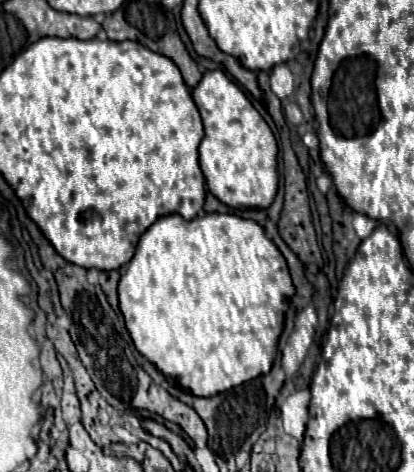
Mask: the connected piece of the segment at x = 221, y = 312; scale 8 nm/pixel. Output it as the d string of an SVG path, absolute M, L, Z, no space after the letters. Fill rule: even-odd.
M201 212L192 221L186 221L182 215L166 215L160 217L156 223L152 223L140 237L136 255L132 261L126 265L126 271L122 273L120 285L118 285L118 297L120 297L120 311L126 321L126 329L130 331L130 337L136 345L136 349L156 365L158 371L162 371L166 377L172 381L180 383L184 389L190 389L196 397L212 397L214 393L222 393L226 389L232 389L234 385L242 385L262 373L268 373L272 367L277 354L278 339L284 329L284 313L290 307L290 299L294 297L295 287L292 285L292 277L288 271L286 277L286 259L278 251L278 247L266 237L264 229L252 221L252 219L242 219L238 215L230 213L206 213ZM236 273L236 297L234 297L234 287L232 287L232 275Z

